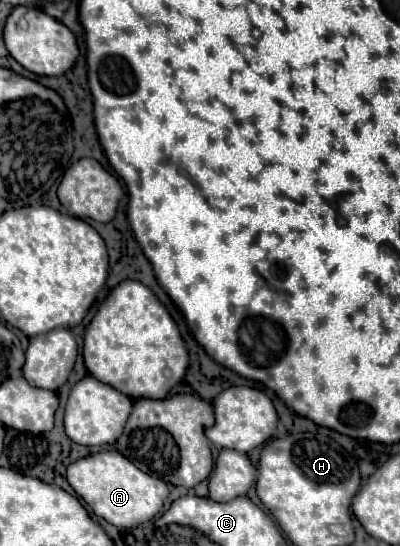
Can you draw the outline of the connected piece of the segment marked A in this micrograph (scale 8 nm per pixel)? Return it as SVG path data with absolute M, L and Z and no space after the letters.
M101 451L71 463L67 467L67 481L97 517L115 527L137 527L153 519L169 495L167 483L163 479L143 473L119 451Z

